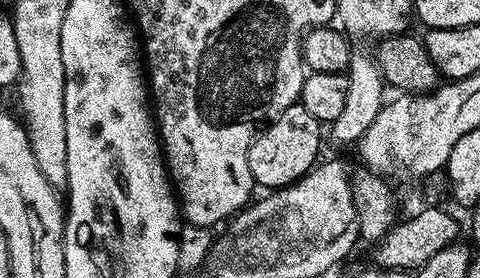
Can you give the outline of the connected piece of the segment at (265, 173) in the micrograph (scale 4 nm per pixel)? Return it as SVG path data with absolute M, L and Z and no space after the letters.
M298 103L282 110L279 116L270 122L268 129L260 128L251 138L249 147L249 171L256 186L274 191L294 184L306 173L315 168L319 157L319 129L321 123L305 107Z

